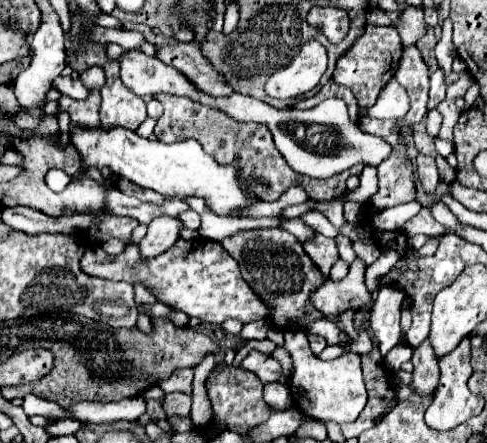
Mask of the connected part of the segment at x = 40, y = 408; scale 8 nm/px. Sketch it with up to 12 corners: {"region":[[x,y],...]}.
{"region":[[33,394],[23,398],[23,410],[35,415],[67,418],[67,412],[55,402]]}

